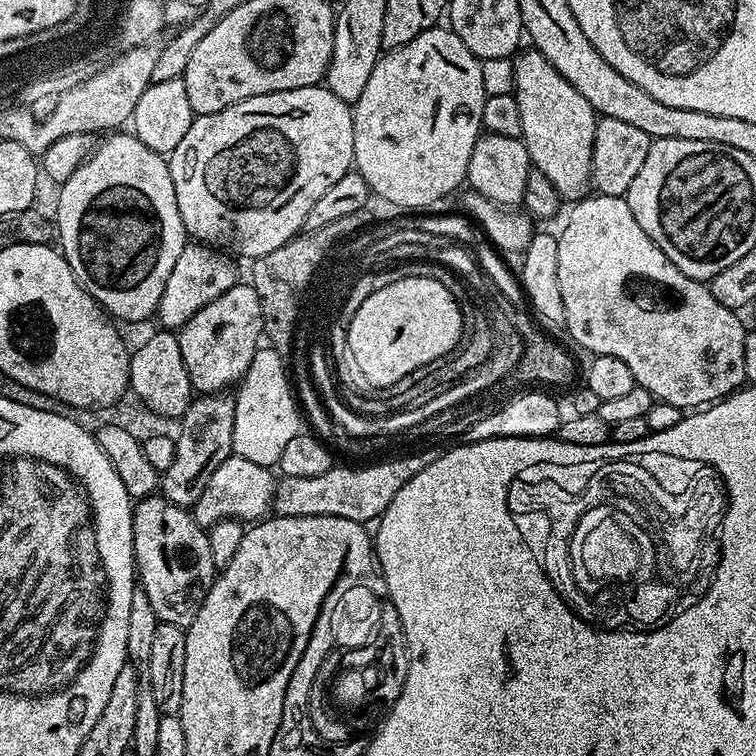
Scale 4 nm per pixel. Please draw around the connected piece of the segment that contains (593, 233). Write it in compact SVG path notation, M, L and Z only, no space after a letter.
M589 194L582 200L577 200L571 205L568 212L568 221L564 224L564 229L558 232L556 241L558 242L558 287L562 290L562 306L566 310L566 322L568 324L567 335L573 336L588 354L598 356L609 356L610 358L622 358L626 366L630 366L630 374L634 374L637 385L646 390L657 401L669 403L683 410L699 410L709 404L716 403L726 396L731 396L733 392L745 387L746 365L742 358L742 346L744 345L744 334L746 325L739 320L737 313L733 309L722 306L718 298L714 298L711 287L707 283L690 278L662 254L662 250L638 226L638 218L630 210L627 199L623 196L602 196L599 194Z

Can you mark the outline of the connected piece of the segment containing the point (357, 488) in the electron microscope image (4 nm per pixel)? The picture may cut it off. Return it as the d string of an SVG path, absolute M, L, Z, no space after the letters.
M428 450L421 451L416 456L400 456L397 460L384 460L381 464L368 464L365 468L340 468L334 466L326 470L326 474L318 474L315 478L290 478L283 477L276 486L276 498L274 501L274 512L278 516L333 516L334 518L350 518L354 522L367 525L371 522L379 521L380 516L394 502L394 494L414 478L434 459L433 453Z

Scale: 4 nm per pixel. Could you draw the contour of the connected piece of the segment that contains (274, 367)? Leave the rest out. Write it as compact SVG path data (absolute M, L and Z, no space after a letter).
M267 346L257 348L244 379L235 389L234 399L233 453L250 462L258 462L263 468L279 465L282 449L302 430L302 409L285 357Z

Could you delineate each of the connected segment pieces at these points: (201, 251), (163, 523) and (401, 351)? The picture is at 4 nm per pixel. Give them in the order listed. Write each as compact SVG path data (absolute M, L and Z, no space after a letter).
M199 242L185 243L170 277L166 280L166 289L159 300L156 315L161 322L159 325L168 330L178 330L202 306L208 305L214 298L232 289L240 280L235 262L237 263L227 251Z
M153 494L133 507L132 549L136 559L139 587L144 588L159 623L173 624L187 630L194 622L213 580L218 575L218 569L211 557L207 531L198 527L189 509L171 504L163 495Z
M421 274L416 277L402 278L385 286L377 293L370 294L366 302L358 307L348 326L346 341L348 352L356 363L358 371L364 375L364 380L372 388L388 389L391 384L407 380L412 372L418 372L422 366L448 355L460 340L461 332L465 331L465 314L457 303L452 304L448 293L451 287L447 283L435 280L432 276Z

